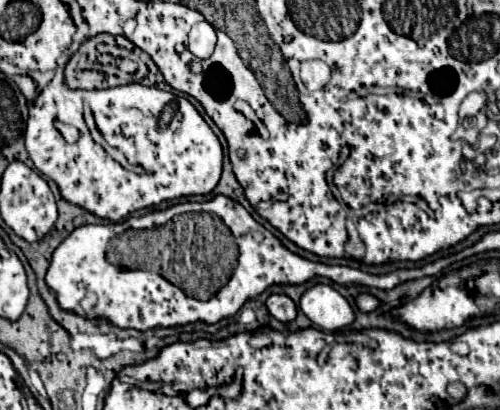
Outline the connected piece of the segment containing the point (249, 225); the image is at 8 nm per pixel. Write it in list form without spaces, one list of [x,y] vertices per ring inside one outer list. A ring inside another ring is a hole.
[[[215,196],[207,202],[187,202],[187,204],[177,204],[171,206],[169,210],[163,212],[151,212],[141,218],[129,218],[125,222],[115,222],[115,224],[87,224],[81,228],[75,228],[53,252],[45,282],[49,290],[57,296],[57,304],[63,312],[71,312],[83,318],[103,318],[109,324],[117,328],[133,328],[139,332],[151,330],[151,328],[175,328],[175,326],[185,326],[193,322],[205,322],[205,324],[217,324],[219,320],[235,316],[241,306],[263,294],[269,286],[273,284],[291,284],[299,286],[315,276],[323,276],[333,280],[339,286],[371,286],[371,288],[381,288],[381,290],[391,290],[401,282],[423,278],[423,276],[435,276],[447,266],[455,262],[457,256],[447,256],[441,260],[435,260],[431,264],[425,264],[421,268],[413,270],[395,270],[383,276],[367,274],[349,266],[329,266],[321,262],[311,262],[305,260],[293,252],[289,252],[281,242],[267,230],[263,228],[239,202],[227,198],[227,196]],[[185,212],[209,212],[219,216],[225,226],[233,232],[237,246],[239,246],[239,264],[237,272],[233,272],[233,280],[225,288],[217,292],[211,300],[193,300],[185,296],[177,286],[167,282],[155,272],[149,270],[119,270],[117,266],[109,264],[105,260],[105,248],[113,236],[123,232],[125,228],[142,230],[161,226],[169,220],[173,220],[179,214]]]

